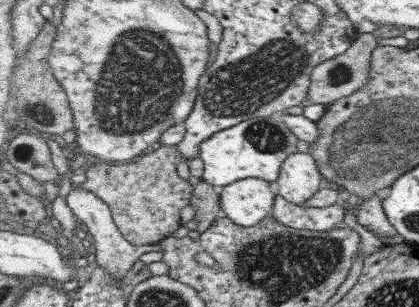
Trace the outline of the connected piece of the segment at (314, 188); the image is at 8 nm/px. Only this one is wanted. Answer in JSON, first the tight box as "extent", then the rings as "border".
{"extent":[277,153,324,206],"border":[[[293,153],[287,157],[277,179],[278,193],[290,202],[305,206],[324,185],[318,161],[309,153]]]}

